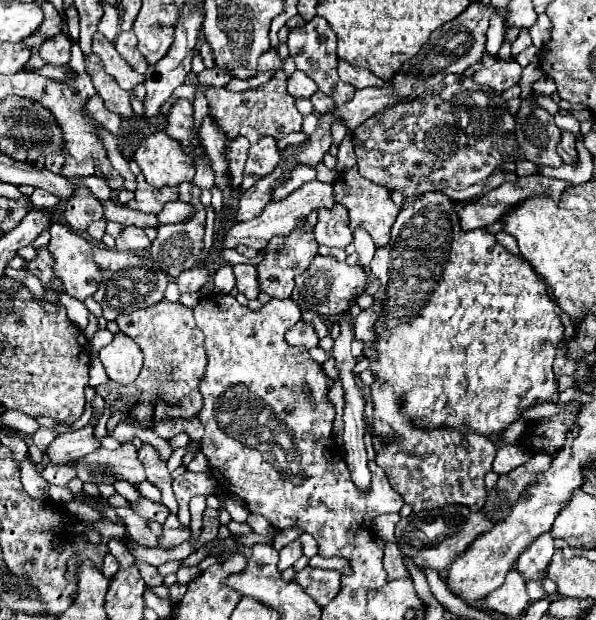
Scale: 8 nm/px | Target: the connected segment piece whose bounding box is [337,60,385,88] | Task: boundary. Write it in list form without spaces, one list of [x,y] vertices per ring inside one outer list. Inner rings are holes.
[[[339,60],[339,66],[337,66],[337,74],[343,82],[355,86],[355,88],[367,88],[367,86],[383,86],[385,82],[379,80],[375,74],[371,74],[369,70],[363,70],[363,68],[353,68],[351,64]]]

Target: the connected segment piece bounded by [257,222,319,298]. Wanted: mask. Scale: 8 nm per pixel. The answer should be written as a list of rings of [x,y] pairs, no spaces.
[[[301,222],[289,236],[283,236],[283,238],[275,236],[267,246],[267,254],[265,254],[263,262],[257,266],[261,292],[269,294],[271,298],[289,298],[295,288],[295,276],[303,274],[317,254],[319,244],[315,242],[313,234],[303,232],[303,226],[305,226],[305,222]]]

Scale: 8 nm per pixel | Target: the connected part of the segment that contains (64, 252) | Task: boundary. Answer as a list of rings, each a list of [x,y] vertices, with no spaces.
[[[53,224],[49,234],[51,242],[47,250],[55,256],[55,276],[63,280],[69,296],[85,300],[101,282],[101,272],[93,262],[91,244],[63,224]]]

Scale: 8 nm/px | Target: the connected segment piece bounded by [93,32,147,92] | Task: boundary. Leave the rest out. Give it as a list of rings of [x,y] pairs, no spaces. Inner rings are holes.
[[[97,32],[95,38],[93,38],[93,52],[101,58],[103,68],[117,80],[117,84],[123,90],[131,92],[137,84],[145,82],[147,76],[139,74],[139,72],[133,72],[131,66],[119,56],[119,52],[115,50],[115,46],[111,42],[107,42],[101,32]]]

